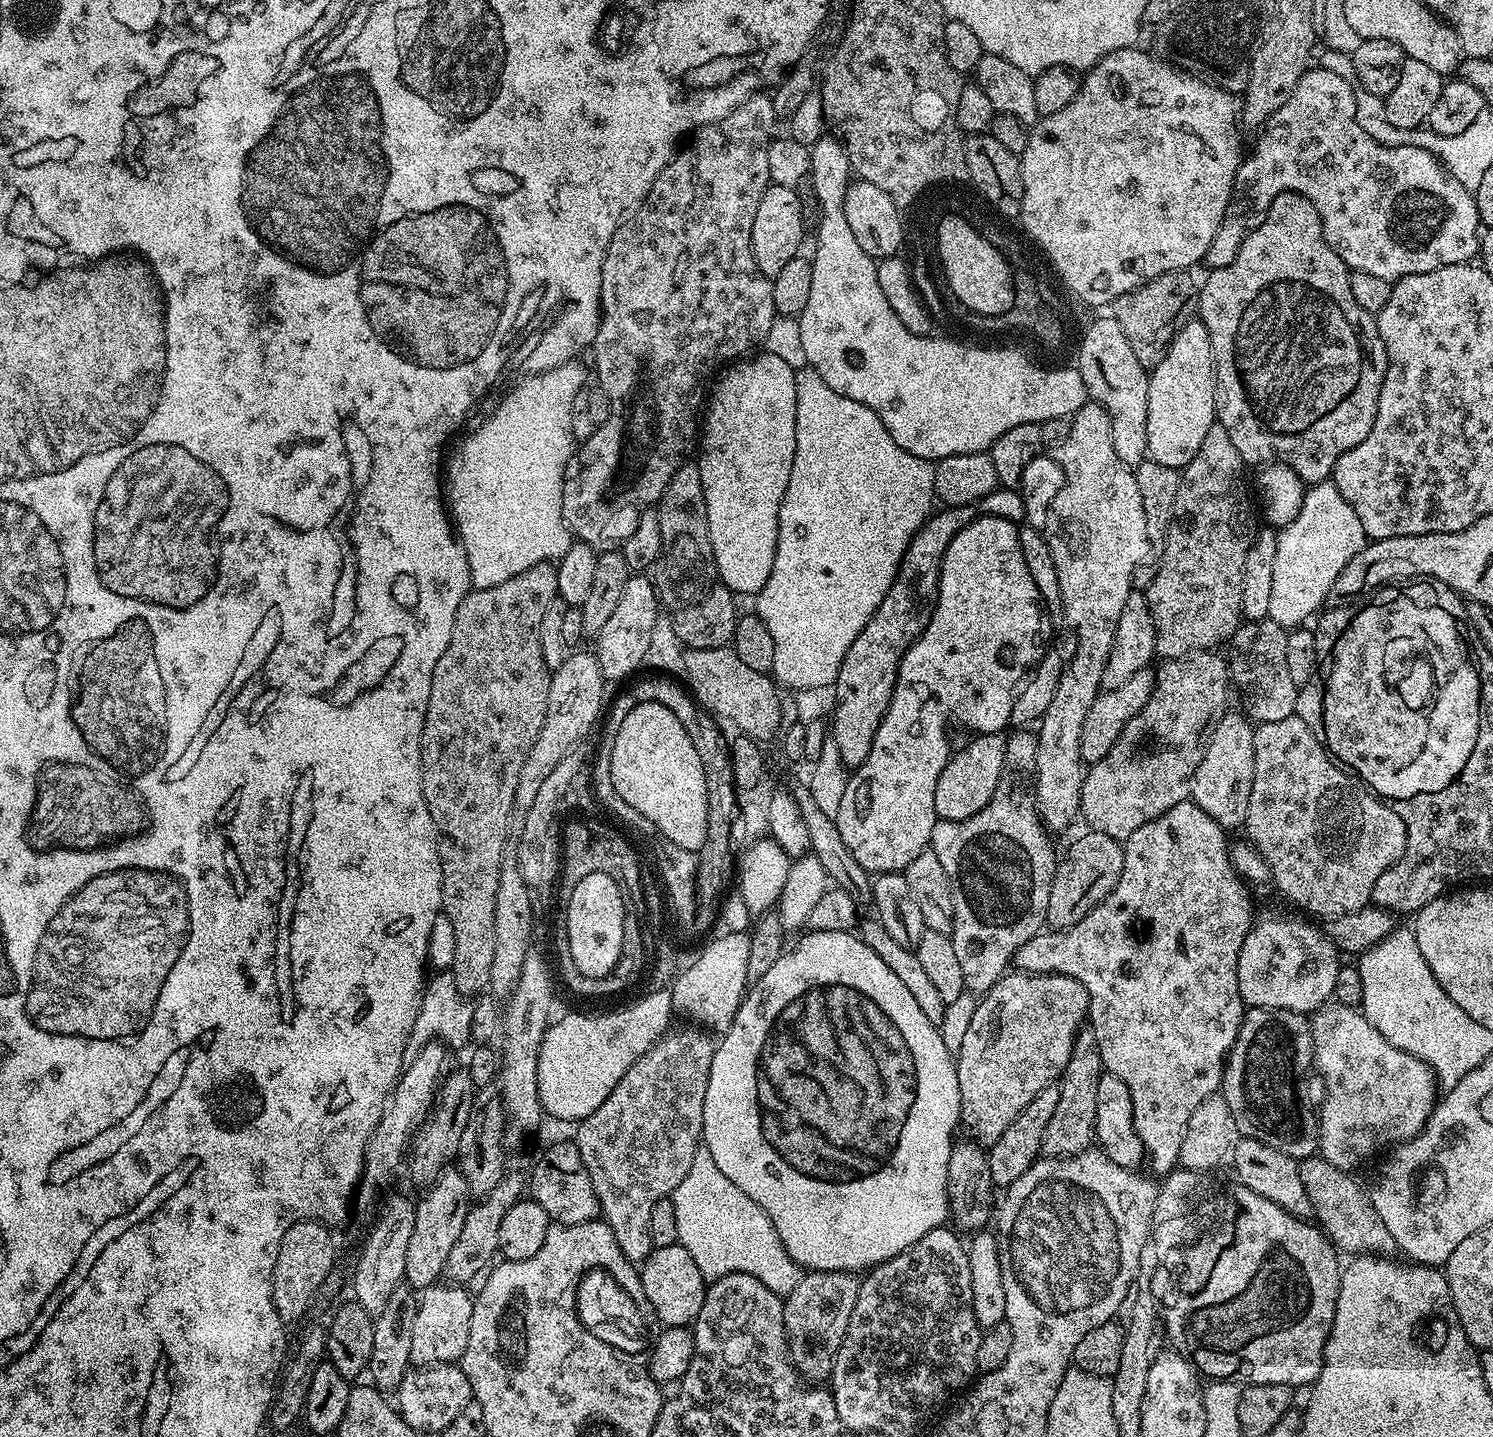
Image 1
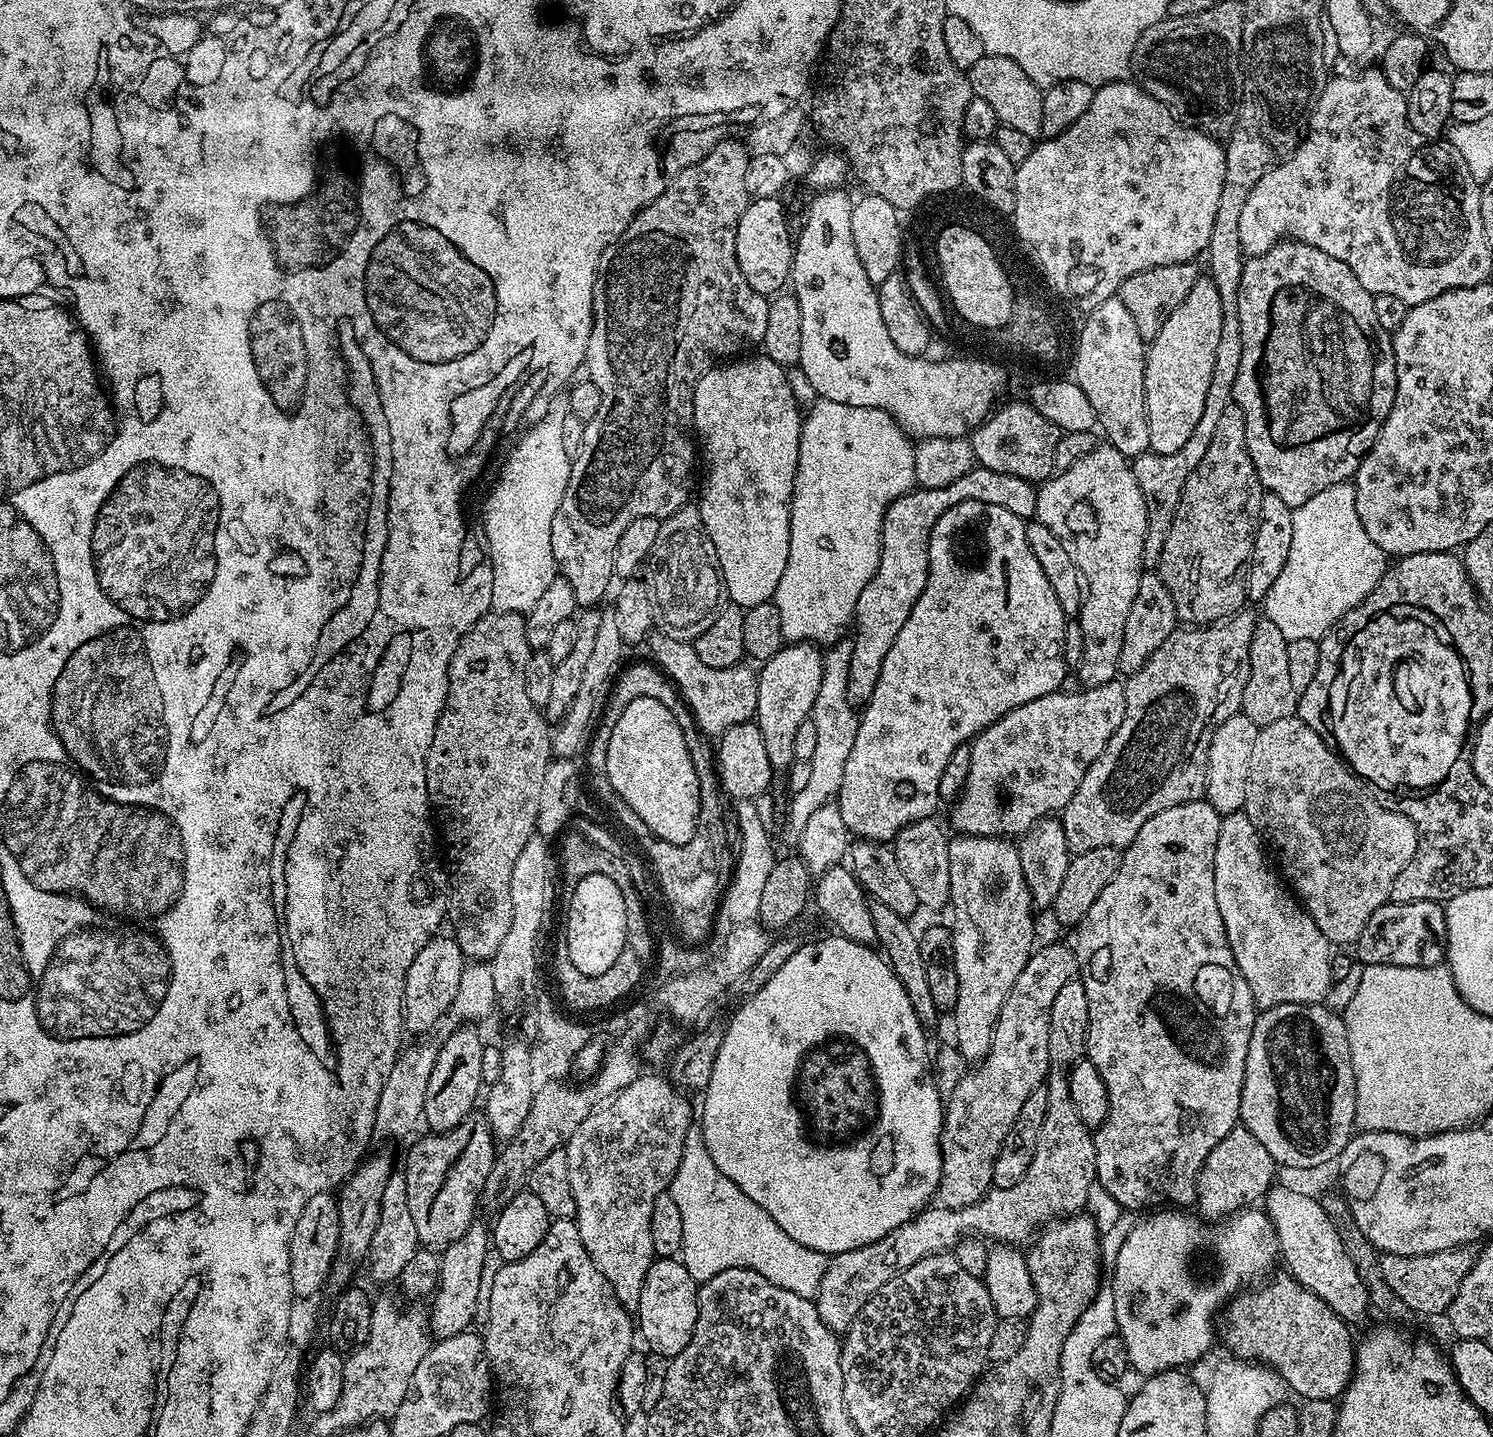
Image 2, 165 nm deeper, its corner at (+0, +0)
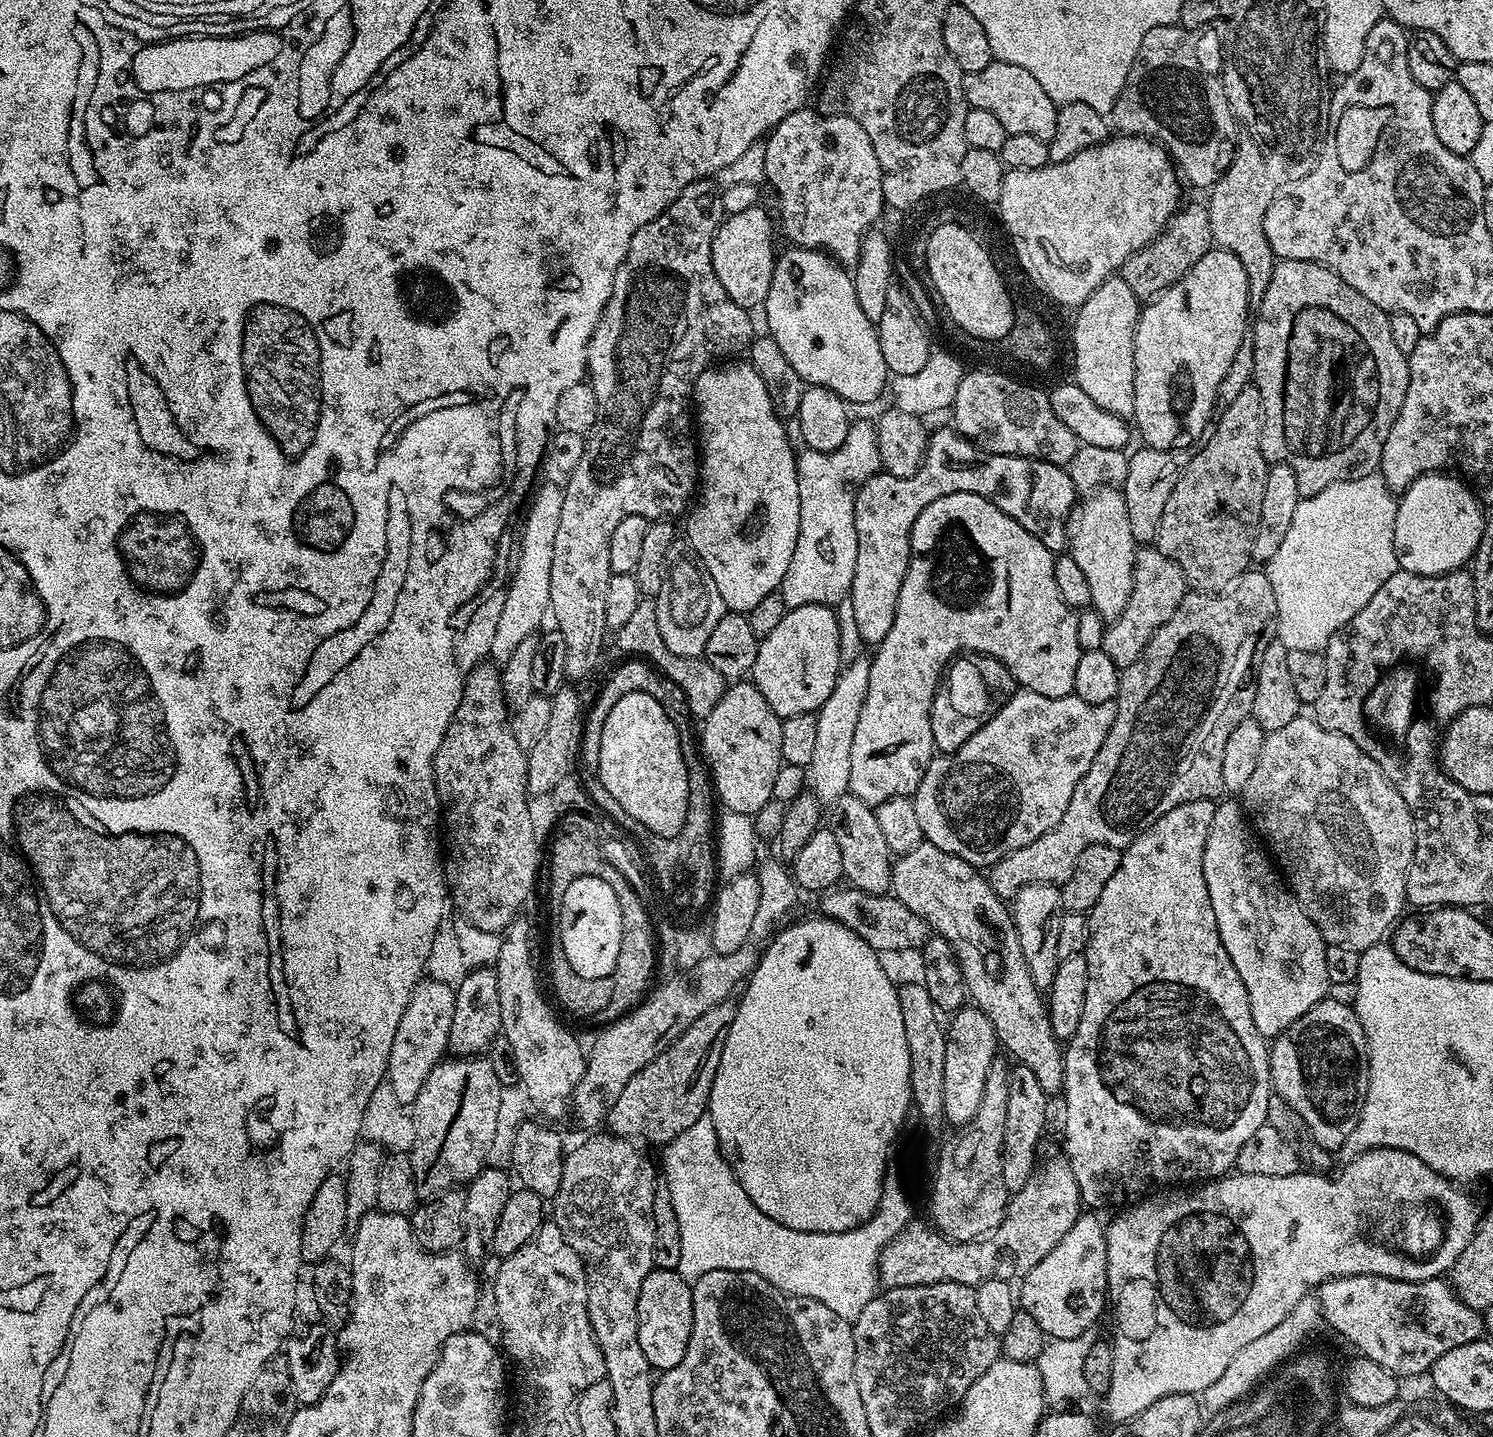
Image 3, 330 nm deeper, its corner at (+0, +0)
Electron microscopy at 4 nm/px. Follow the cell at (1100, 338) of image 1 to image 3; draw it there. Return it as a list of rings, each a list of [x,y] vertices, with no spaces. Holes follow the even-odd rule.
[[[1120,275],[1106,278],[1086,298],[1073,322],[1070,356],[1076,359],[1074,382],[1102,410],[1125,418],[1134,417],[1134,334],[1142,302]]]

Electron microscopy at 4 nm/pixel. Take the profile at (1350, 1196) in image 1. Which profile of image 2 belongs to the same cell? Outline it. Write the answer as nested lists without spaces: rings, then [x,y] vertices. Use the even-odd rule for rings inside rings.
[[[1472,1246],[1438,1250],[1434,1254],[1418,1254],[1417,1256],[1399,1256],[1398,1254],[1383,1253],[1380,1262],[1383,1277],[1386,1278],[1390,1290],[1398,1294],[1411,1310],[1419,1313],[1421,1317],[1443,1317],[1448,1307],[1454,1302],[1462,1280],[1474,1266],[1477,1249]]]

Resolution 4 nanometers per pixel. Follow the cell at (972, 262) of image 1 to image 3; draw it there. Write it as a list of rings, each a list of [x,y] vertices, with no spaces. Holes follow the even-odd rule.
[[[959,226],[940,228],[940,232],[932,236],[925,261],[929,264],[927,279],[932,279],[944,303],[943,311],[950,318],[960,320],[962,327],[972,328],[972,332],[980,336],[1000,336],[1000,332],[1008,328],[1008,320],[1012,320],[1012,312],[1008,312],[1008,296],[1004,296],[996,272],[992,272],[995,261],[992,252],[984,256],[984,251],[976,248],[976,240],[960,232]]]

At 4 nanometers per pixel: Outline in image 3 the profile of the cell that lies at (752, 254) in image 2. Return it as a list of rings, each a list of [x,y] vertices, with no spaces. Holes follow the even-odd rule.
[[[764,206],[742,210],[742,214],[728,216],[714,234],[714,274],[718,282],[722,282],[722,290],[726,290],[728,297],[743,308],[755,310],[763,305],[770,290],[770,278],[774,274],[777,255],[778,248],[772,245],[772,220]]]

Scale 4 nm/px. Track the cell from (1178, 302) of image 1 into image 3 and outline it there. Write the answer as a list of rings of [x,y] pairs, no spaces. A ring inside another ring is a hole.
[[[1203,203],[1187,204],[1173,214],[1167,226],[1150,243],[1142,246],[1142,250],[1130,254],[1130,258],[1126,258],[1120,267],[1118,275],[1124,279],[1126,286],[1130,286],[1130,290],[1134,290],[1141,302],[1147,302],[1162,290],[1174,286],[1174,282],[1190,271],[1194,262],[1199,262],[1214,247],[1207,207]]]

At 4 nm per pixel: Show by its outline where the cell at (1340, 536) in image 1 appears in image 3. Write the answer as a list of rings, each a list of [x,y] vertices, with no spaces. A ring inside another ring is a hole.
[[[1379,474],[1343,480],[1301,499],[1286,539],[1266,565],[1278,602],[1274,632],[1287,648],[1323,650],[1332,635],[1378,594],[1386,578],[1396,573],[1396,502]]]

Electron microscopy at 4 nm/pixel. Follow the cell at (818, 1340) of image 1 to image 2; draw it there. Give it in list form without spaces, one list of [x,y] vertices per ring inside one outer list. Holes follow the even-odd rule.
[[[1079,978],[1066,982],[1062,990],[1054,998],[1054,1006],[1050,1006],[1050,1062],[1048,1063],[1048,1079],[1046,1087],[1046,1122],[1042,1122],[1042,1134],[1038,1134],[1038,1146],[1034,1146],[1034,1158],[1030,1162],[1030,1170],[1022,1178],[1022,1182],[1014,1182],[1009,1188],[992,1188],[985,1192],[976,1204],[965,1208],[945,1208],[929,1206],[915,1216],[910,1222],[890,1230],[882,1238],[870,1242],[866,1246],[858,1246],[854,1250],[837,1252],[829,1259],[828,1266],[822,1274],[822,1282],[815,1294],[816,1309],[826,1322],[831,1332],[843,1334],[854,1322],[856,1315],[870,1302],[872,1295],[890,1278],[905,1272],[914,1262],[922,1262],[927,1256],[939,1256],[955,1249],[959,1240],[969,1234],[987,1238],[992,1242],[1003,1242],[1013,1246],[1024,1246],[1037,1235],[1041,1226],[1066,1216],[1075,1216],[1085,1211],[1090,1186],[1096,1183],[1096,1155],[1094,1154],[1093,1133],[1078,1118],[1078,1110],[1074,1102],[1070,1102],[1070,1086],[1068,1074],[1072,1066],[1085,1059],[1088,1050],[1088,1023],[1090,1022],[1090,998],[1086,994],[1086,986]]]

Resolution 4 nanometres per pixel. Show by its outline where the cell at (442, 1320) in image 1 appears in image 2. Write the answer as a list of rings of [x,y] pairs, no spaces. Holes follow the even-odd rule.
[[[473,1222],[458,1238],[458,1242],[449,1244],[440,1252],[440,1281],[430,1303],[428,1327],[437,1341],[469,1331],[476,1320],[478,1290],[482,1282],[482,1266],[490,1250],[490,1228],[487,1223]]]

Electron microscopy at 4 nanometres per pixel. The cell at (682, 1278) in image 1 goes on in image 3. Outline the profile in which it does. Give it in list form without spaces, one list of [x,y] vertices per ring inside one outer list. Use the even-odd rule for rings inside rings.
[[[656,1268],[642,1282],[642,1290],[636,1303],[638,1310],[638,1346],[642,1346],[642,1354],[646,1354],[649,1369],[665,1372],[686,1355],[686,1346],[690,1342],[690,1330],[694,1322],[694,1302],[692,1301],[692,1284],[681,1278],[680,1273],[670,1268]]]

